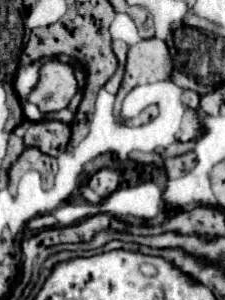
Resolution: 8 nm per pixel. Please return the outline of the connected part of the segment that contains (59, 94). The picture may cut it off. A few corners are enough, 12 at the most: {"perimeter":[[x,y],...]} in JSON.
{"perimeter":[[47,60],[27,94],[43,114],[69,106],[77,80],[73,66]]}

